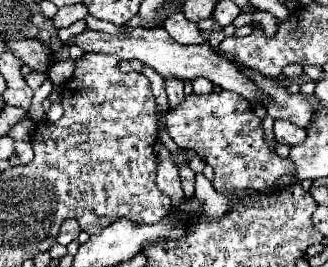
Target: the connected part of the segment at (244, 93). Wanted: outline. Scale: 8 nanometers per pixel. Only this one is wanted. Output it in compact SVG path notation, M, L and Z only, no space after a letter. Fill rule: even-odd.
M136 27L136 29L126 29L126 31L118 33L118 35L106 35L106 33L86 29L82 35L78 35L72 41L68 41L66 45L70 45L70 43L76 43L86 53L88 51L106 53L106 55L110 53L110 55L116 55L118 59L124 59L124 61L138 59L138 61L154 67L164 79L194 81L198 77L204 77L212 85L216 85L216 87L220 87L224 91L234 91L234 93L238 93L240 97L244 97L248 101L262 103L266 99L266 95L258 89L258 85L248 75L244 75L234 63L222 61L222 57L218 57L216 51L212 51L206 43L202 43L202 45L180 45L162 27L156 27L156 29Z

